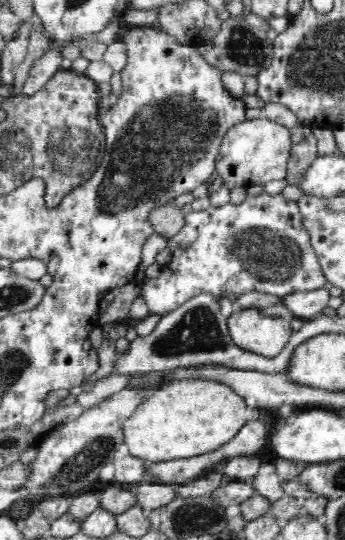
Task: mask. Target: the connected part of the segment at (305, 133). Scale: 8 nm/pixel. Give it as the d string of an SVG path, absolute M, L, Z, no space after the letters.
M299 123L288 128L290 132L290 160L286 172L288 184L296 186L305 167L317 156L317 140L310 125Z

